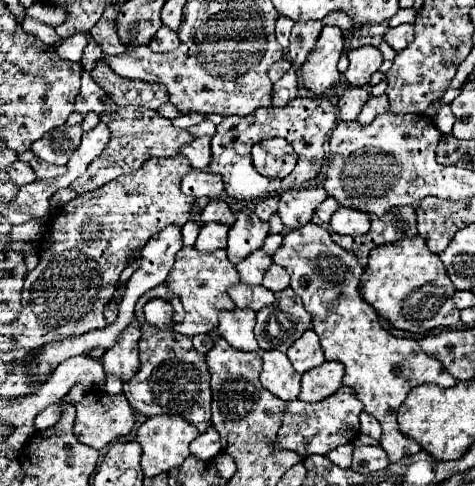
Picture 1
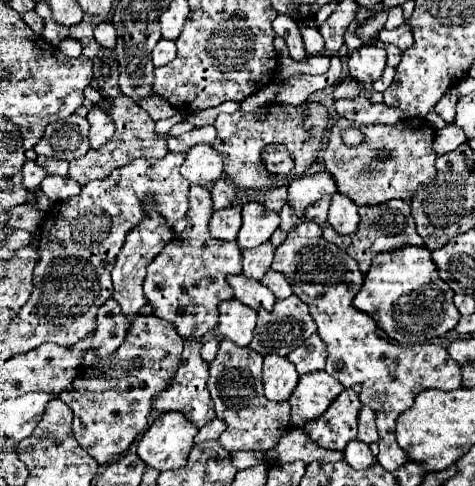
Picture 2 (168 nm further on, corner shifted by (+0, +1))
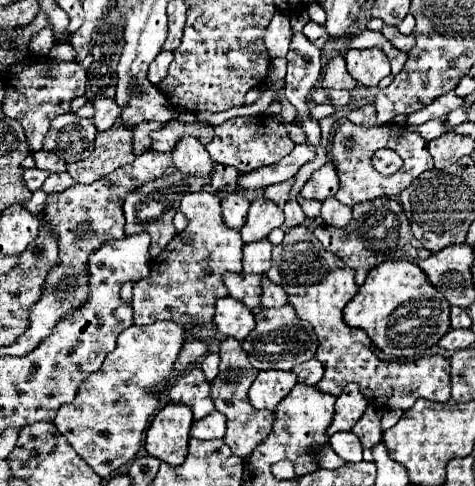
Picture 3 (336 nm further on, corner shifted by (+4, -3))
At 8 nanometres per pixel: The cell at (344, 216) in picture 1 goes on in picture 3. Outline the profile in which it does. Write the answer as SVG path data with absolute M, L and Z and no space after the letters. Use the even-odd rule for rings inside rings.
M334 196L326 198L322 202L322 210L320 216L324 218L326 224L336 226L336 228L344 228L344 224L348 224L348 220L352 220L352 210L344 204L340 204Z

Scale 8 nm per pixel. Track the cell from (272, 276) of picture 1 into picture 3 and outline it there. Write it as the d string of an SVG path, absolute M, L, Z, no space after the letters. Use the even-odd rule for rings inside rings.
M266 276L262 280L262 296L260 296L260 308L280 308L286 304L286 292L284 288L270 282Z

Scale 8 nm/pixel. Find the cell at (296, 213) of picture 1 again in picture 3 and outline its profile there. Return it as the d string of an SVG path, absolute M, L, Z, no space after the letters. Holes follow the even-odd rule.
M328 162L320 170L316 170L302 188L304 198L312 198L320 202L326 200L328 196L334 196L336 192L338 192L338 176L334 162Z

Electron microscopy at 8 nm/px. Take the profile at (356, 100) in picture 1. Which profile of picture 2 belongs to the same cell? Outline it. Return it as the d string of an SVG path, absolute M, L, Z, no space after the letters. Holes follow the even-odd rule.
M344 78L334 88L334 100L346 100L346 98L356 98L356 96L360 96L360 84L352 78Z

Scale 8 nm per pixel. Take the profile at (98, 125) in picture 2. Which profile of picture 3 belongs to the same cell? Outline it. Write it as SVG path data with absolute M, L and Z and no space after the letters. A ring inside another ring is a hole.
M96 98L94 100L96 106L96 114L94 114L94 122L98 132L104 132L108 128L112 128L114 120L120 116L120 106L114 102L114 98Z

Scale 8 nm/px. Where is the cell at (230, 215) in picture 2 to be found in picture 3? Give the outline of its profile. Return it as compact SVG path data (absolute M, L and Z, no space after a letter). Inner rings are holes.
M236 192L224 194L224 198L222 198L222 216L224 216L226 226L242 228L244 222L246 222L248 206L250 206L250 202L242 194L236 194Z

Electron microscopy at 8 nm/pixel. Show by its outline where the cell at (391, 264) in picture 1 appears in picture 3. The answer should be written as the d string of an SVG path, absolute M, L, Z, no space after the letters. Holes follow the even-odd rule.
M388 260L368 272L358 294L344 308L344 322L350 328L364 330L372 344L390 358L412 360L432 348L450 330L448 312L450 304L428 284L428 278L416 264Z

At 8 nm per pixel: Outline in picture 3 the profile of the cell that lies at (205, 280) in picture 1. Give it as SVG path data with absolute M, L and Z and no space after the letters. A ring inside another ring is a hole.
M186 194L182 198L180 212L188 218L186 230L176 234L172 242L154 258L152 274L148 276L148 280L140 280L134 284L134 324L172 320L182 328L188 328L190 324L204 328L212 324L216 300L228 296L228 290L222 282L222 274L228 270L242 272L244 242L238 230L228 228L224 224L218 194Z

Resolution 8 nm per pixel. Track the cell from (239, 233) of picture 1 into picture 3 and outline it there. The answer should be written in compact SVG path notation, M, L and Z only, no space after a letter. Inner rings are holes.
M258 196L248 210L248 218L246 224L242 226L240 234L242 240L248 242L258 242L262 238L266 238L274 228L284 224L284 212L282 208L278 208L272 200L268 200L266 196Z

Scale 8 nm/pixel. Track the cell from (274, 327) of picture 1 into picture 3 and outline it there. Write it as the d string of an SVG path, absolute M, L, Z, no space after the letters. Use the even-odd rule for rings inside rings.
M290 304L276 310L260 310L254 318L256 328L242 342L242 348L256 370L292 370L296 364L312 360L316 356L316 332L308 322L296 316Z

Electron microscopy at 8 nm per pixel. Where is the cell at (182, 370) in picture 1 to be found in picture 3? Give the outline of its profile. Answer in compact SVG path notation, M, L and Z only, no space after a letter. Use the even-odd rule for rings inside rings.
M200 366L188 368L188 372L176 378L168 386L168 398L176 404L186 404L194 412L194 420L202 420L214 410L214 402L210 396L210 382L206 380Z

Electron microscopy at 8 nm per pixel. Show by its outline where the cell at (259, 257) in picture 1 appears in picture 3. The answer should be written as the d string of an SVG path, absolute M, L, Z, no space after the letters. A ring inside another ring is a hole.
M268 238L244 244L244 258L242 258L244 272L264 274L270 268L270 254L272 254L272 242Z

